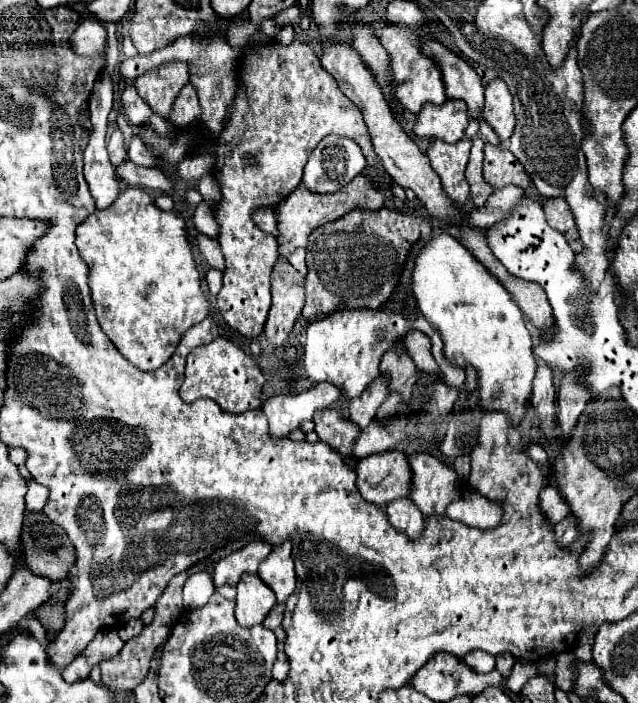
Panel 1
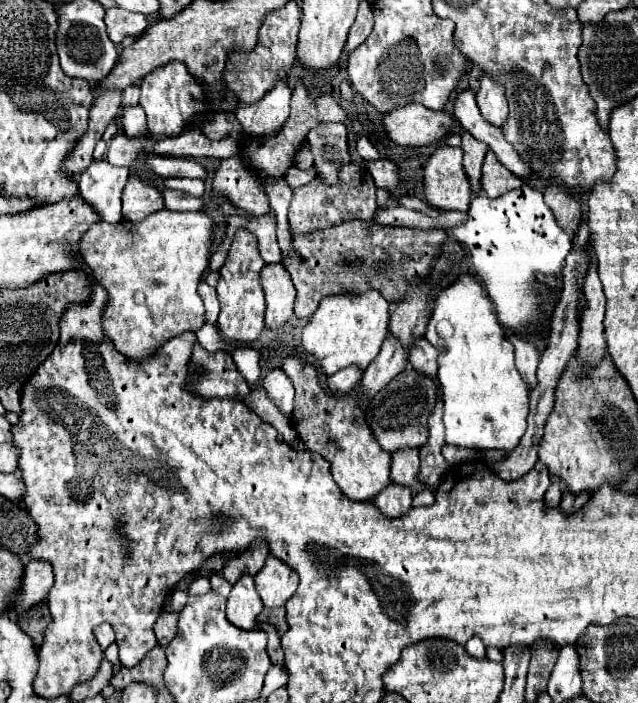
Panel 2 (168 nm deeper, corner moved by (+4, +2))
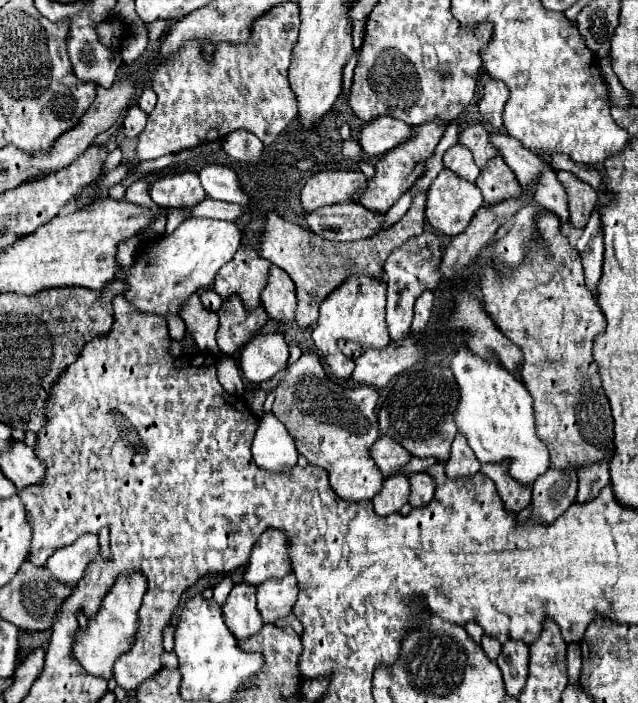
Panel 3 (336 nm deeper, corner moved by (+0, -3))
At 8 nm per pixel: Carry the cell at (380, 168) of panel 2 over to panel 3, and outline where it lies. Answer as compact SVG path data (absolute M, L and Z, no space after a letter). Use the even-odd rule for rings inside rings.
M353 138L345 140L345 142L343 142L343 156L349 158L349 160L353 160L353 158L361 158L361 156L363 156L363 150L361 150L359 142L353 140Z

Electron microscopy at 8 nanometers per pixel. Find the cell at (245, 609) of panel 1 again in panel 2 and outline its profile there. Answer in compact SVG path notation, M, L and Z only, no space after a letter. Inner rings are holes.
M243 575L231 589L227 597L227 619L235 627L245 631L257 625L257 615L263 611L263 603L253 587L253 577Z

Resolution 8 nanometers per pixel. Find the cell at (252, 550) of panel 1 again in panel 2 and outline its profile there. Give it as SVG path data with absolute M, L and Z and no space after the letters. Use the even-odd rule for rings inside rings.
M257 539L245 553L239 553L233 559L229 559L221 575L229 583L235 583L243 573L255 575L265 565L267 557L269 557L269 545L267 545L267 541L265 539Z

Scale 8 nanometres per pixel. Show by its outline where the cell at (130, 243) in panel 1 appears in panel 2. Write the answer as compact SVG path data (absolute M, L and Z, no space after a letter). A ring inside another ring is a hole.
M163 209L145 217L145 221L139 223L95 223L85 233L85 239L81 239L81 255L99 285L109 291L109 303L103 315L103 331L113 341L119 353L131 359L145 359L153 355L153 351L161 343L185 331L199 329L205 323L205 307L197 293L197 285L203 279L203 273L211 261L215 229L217 221L213 221L207 213L177 213Z

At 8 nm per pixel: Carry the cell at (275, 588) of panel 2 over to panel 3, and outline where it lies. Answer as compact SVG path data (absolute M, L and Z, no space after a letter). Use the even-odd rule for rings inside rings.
M293 572L281 580L265 580L257 586L257 608L263 616L263 622L275 622L291 614L293 604L297 602L299 584Z

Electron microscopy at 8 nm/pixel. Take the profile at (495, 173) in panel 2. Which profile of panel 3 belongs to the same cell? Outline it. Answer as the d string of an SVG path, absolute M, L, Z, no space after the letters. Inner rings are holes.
M495 156L493 160L487 162L487 168L481 170L477 182L475 182L487 204L499 204L509 198L517 198L523 190L511 172L511 168L503 162L501 156Z

